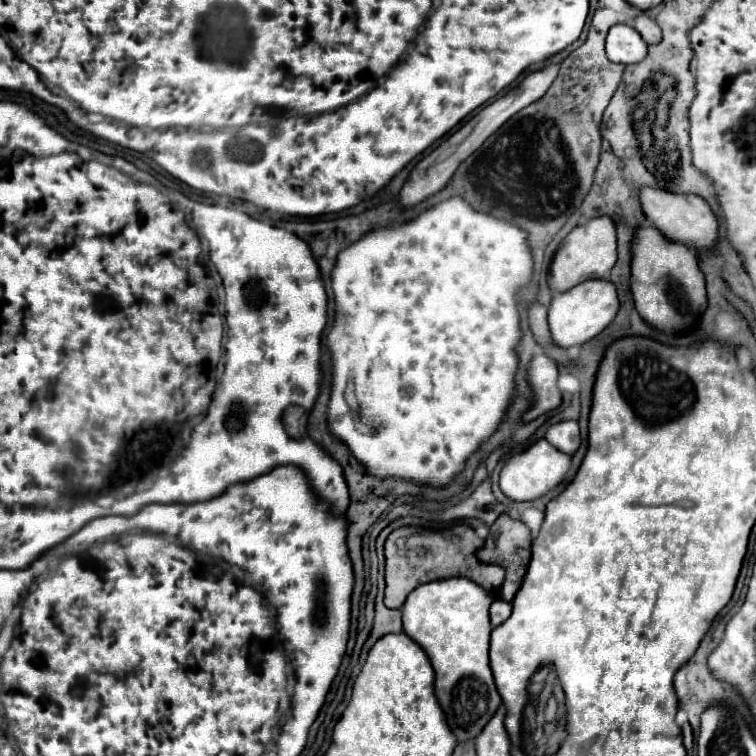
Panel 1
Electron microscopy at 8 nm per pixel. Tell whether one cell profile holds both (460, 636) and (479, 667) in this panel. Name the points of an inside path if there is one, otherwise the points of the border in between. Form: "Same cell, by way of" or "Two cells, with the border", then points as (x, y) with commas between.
Same cell, by way of (482, 663)

